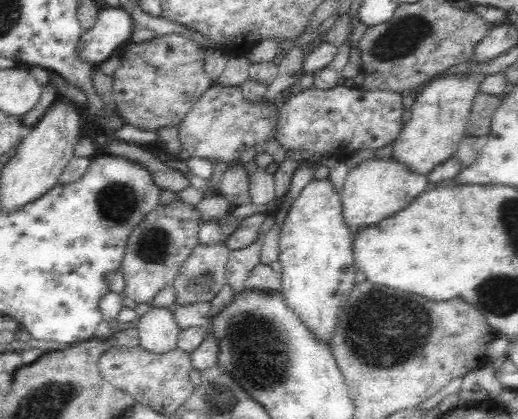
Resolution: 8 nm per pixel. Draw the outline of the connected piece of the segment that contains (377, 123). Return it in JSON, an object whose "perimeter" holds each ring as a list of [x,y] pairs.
{"perimeter":[[[314,86],[306,88],[300,92],[295,93],[289,100],[287,104],[283,104],[279,109],[278,125],[276,127],[277,141],[281,146],[288,149],[296,149],[297,151],[310,151],[315,155],[322,155],[322,153],[328,153],[329,155],[344,155],[344,146],[348,147],[350,151],[358,151],[358,149],[378,149],[388,144],[388,142],[394,143],[394,139],[398,137],[400,128],[403,124],[400,124],[400,115],[402,115],[402,98],[400,93],[392,93],[391,91],[386,91],[385,89],[372,89],[364,90],[360,87],[346,88],[345,86],[336,86],[332,89],[318,89]]]}

